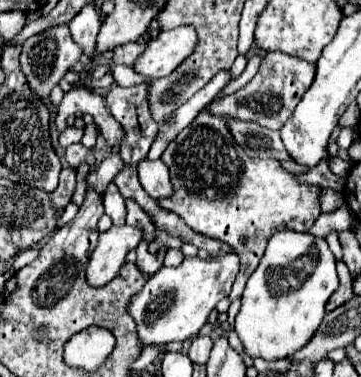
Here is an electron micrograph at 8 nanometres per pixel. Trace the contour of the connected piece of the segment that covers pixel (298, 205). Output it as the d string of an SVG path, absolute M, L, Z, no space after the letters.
M201 112L167 146L161 160L171 172L175 196L159 200L159 204L179 214L195 232L229 244L241 256L241 272L229 294L231 302L243 294L245 282L255 272L273 232L283 228L307 232L321 216L321 186L299 182L279 160L249 158L241 146L233 142L227 122L209 112Z

